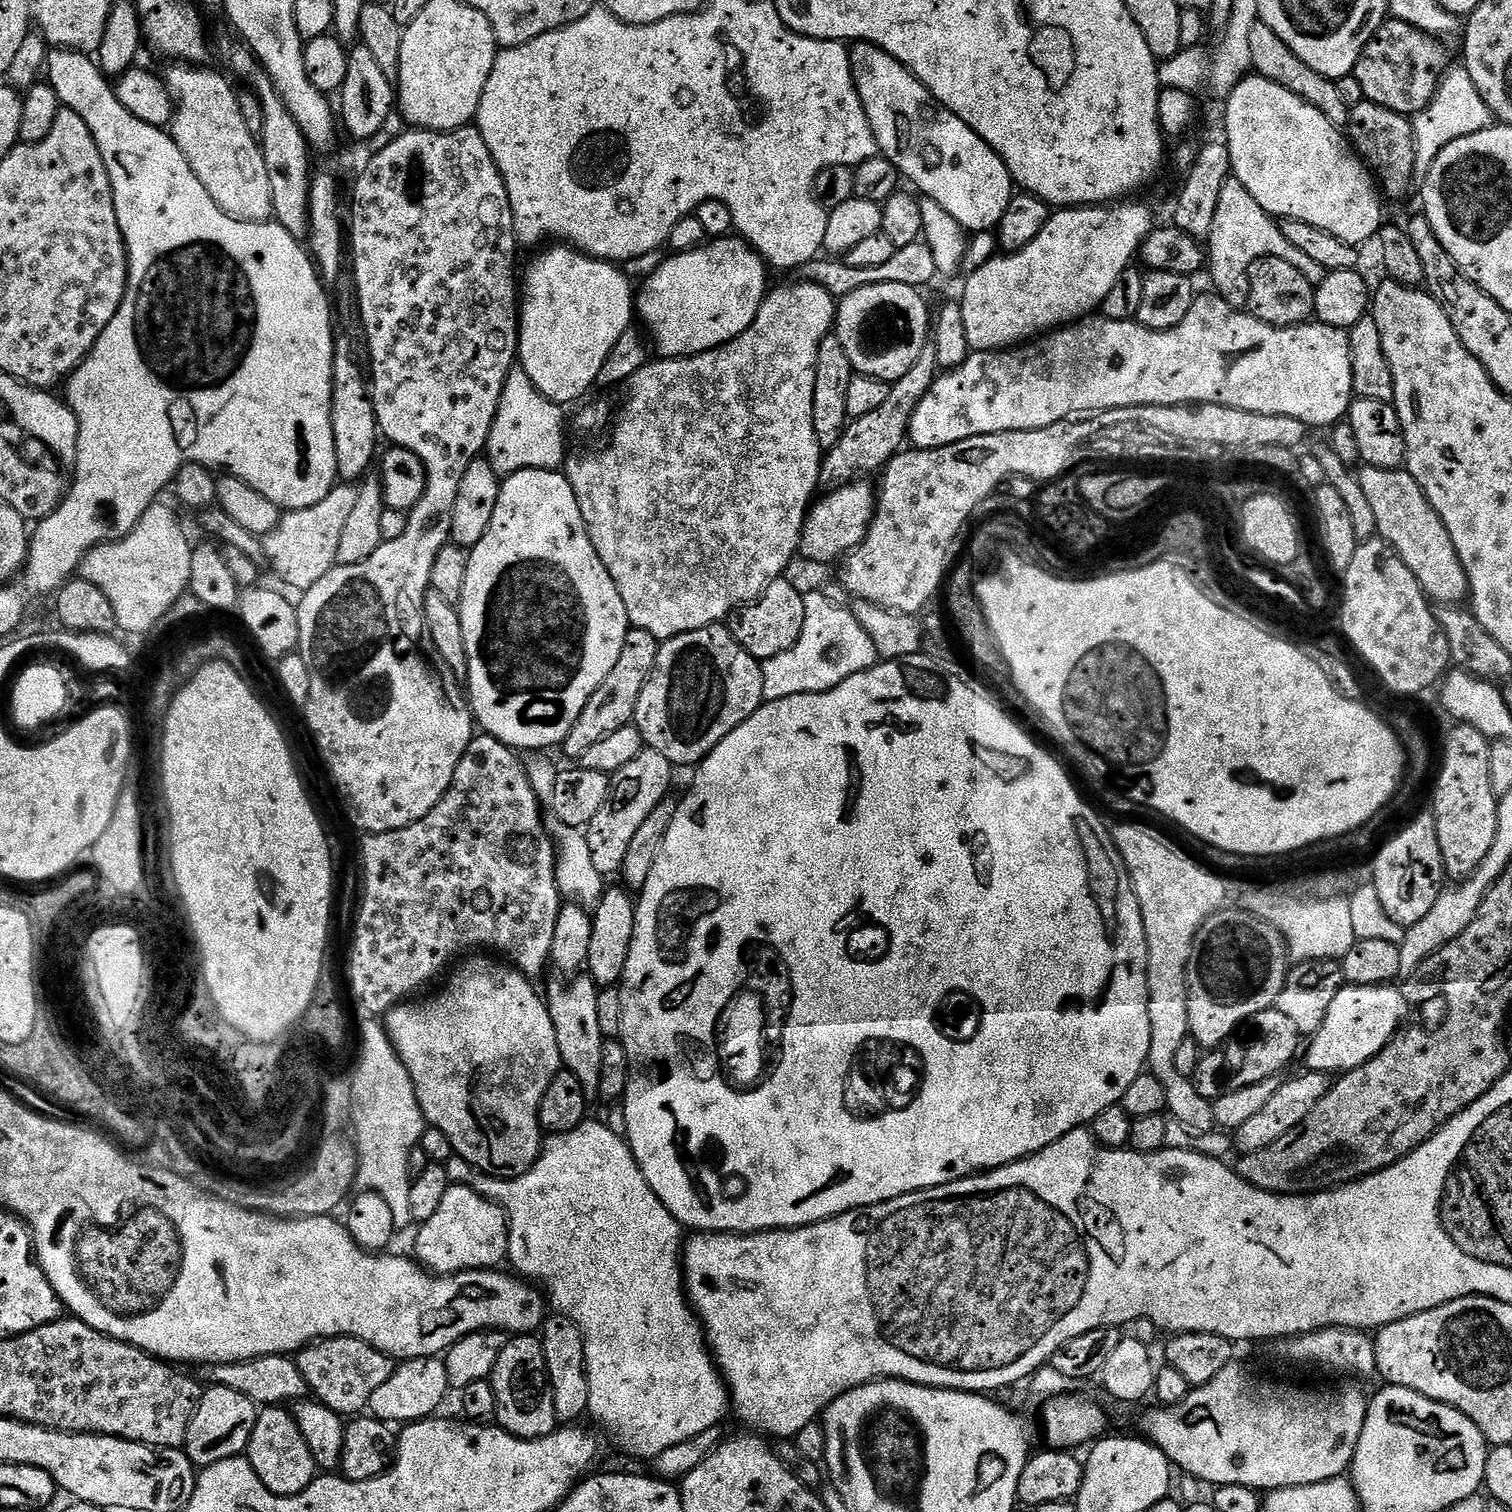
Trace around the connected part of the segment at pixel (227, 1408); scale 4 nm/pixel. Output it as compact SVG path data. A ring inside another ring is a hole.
M226 1386L205 1387L190 1418L183 1452L197 1469L208 1468L214 1462L247 1453L257 1411L257 1404L246 1398L246 1394L238 1394L238 1390L230 1390Z

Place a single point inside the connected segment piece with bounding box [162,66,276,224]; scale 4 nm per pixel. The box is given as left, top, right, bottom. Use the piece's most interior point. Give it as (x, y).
(208, 127)

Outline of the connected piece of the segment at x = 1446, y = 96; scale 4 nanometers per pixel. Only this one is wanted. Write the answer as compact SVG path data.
M1463 66L1449 67L1441 79L1436 97L1421 112L1417 112L1412 120L1416 143L1416 172L1427 172L1434 158L1438 158L1440 151L1450 146L1450 142L1466 138L1466 134L1478 134L1478 130L1486 130L1493 127L1493 124L1490 106L1486 106L1486 102L1478 94L1478 86L1474 86L1468 71Z

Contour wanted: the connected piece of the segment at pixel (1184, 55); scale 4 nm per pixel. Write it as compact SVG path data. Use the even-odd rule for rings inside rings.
M1238 2L1230 14L1228 24L1222 29L1220 41L1216 44L1216 64L1212 64L1210 57L1204 53L1203 47L1186 48L1178 54L1174 54L1168 60L1161 60L1158 64L1161 89L1173 88L1183 92L1195 93L1199 84L1208 84L1220 95L1220 98L1227 97L1234 86L1245 76L1252 72L1252 59L1250 58L1250 30L1253 29L1255 19L1246 18L1244 3Z

